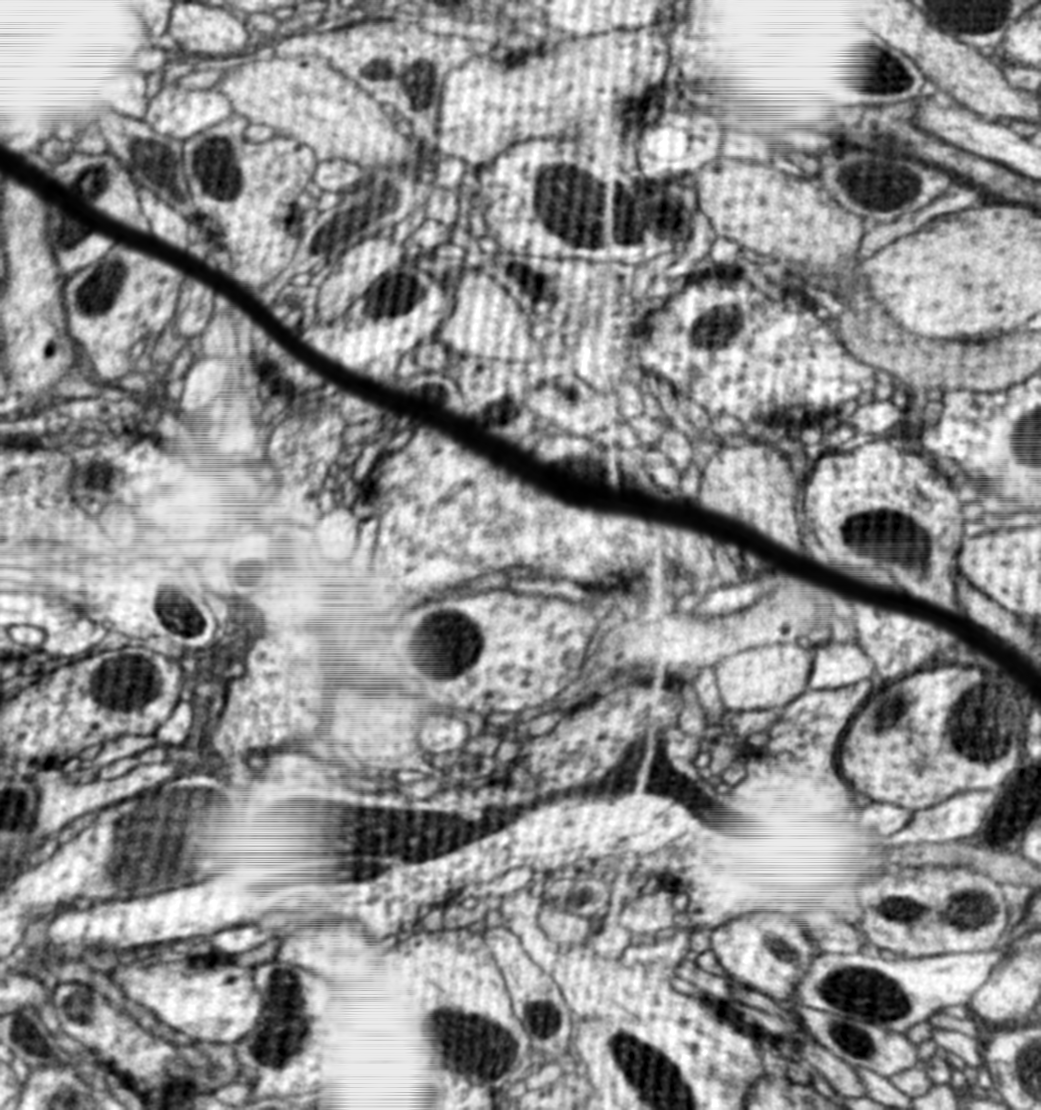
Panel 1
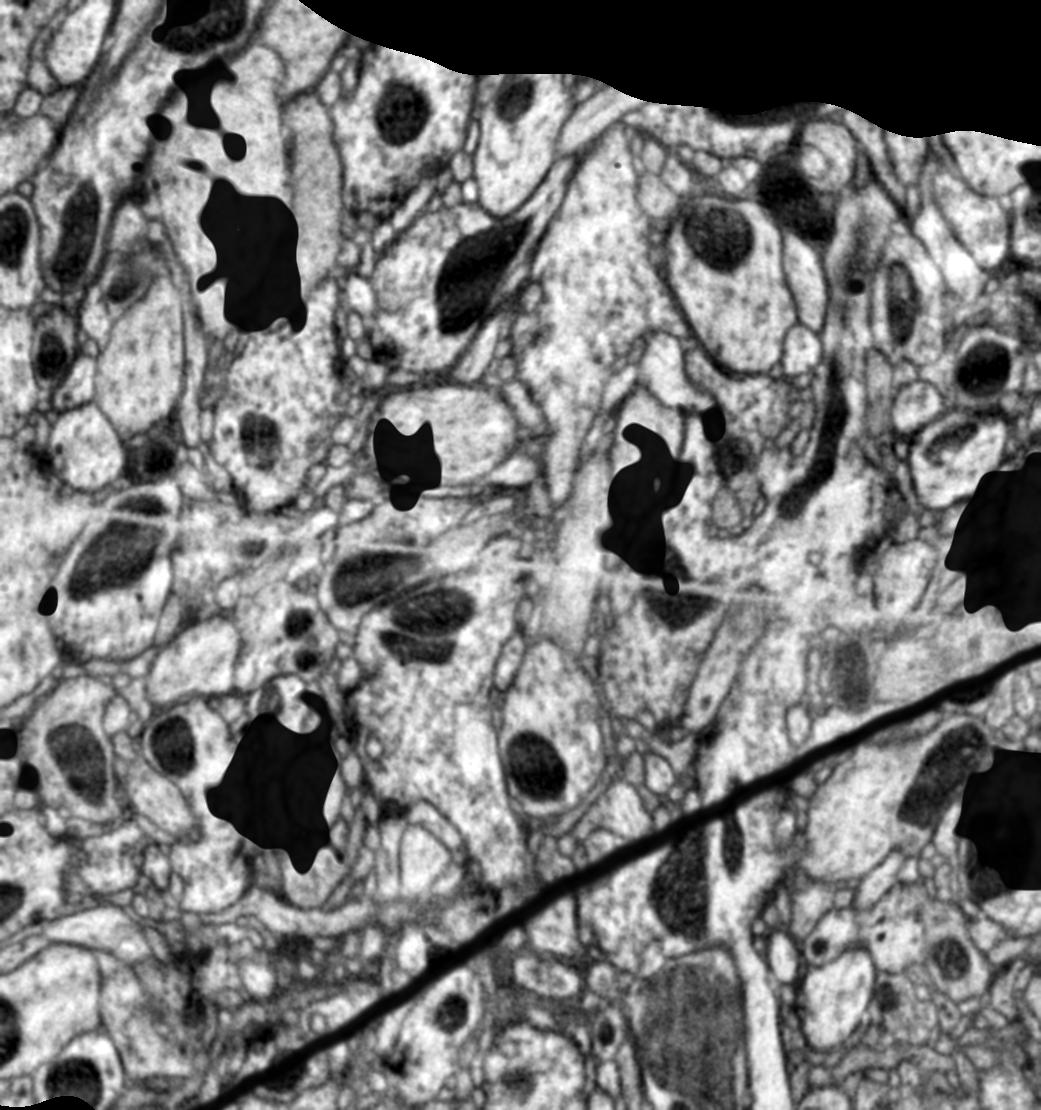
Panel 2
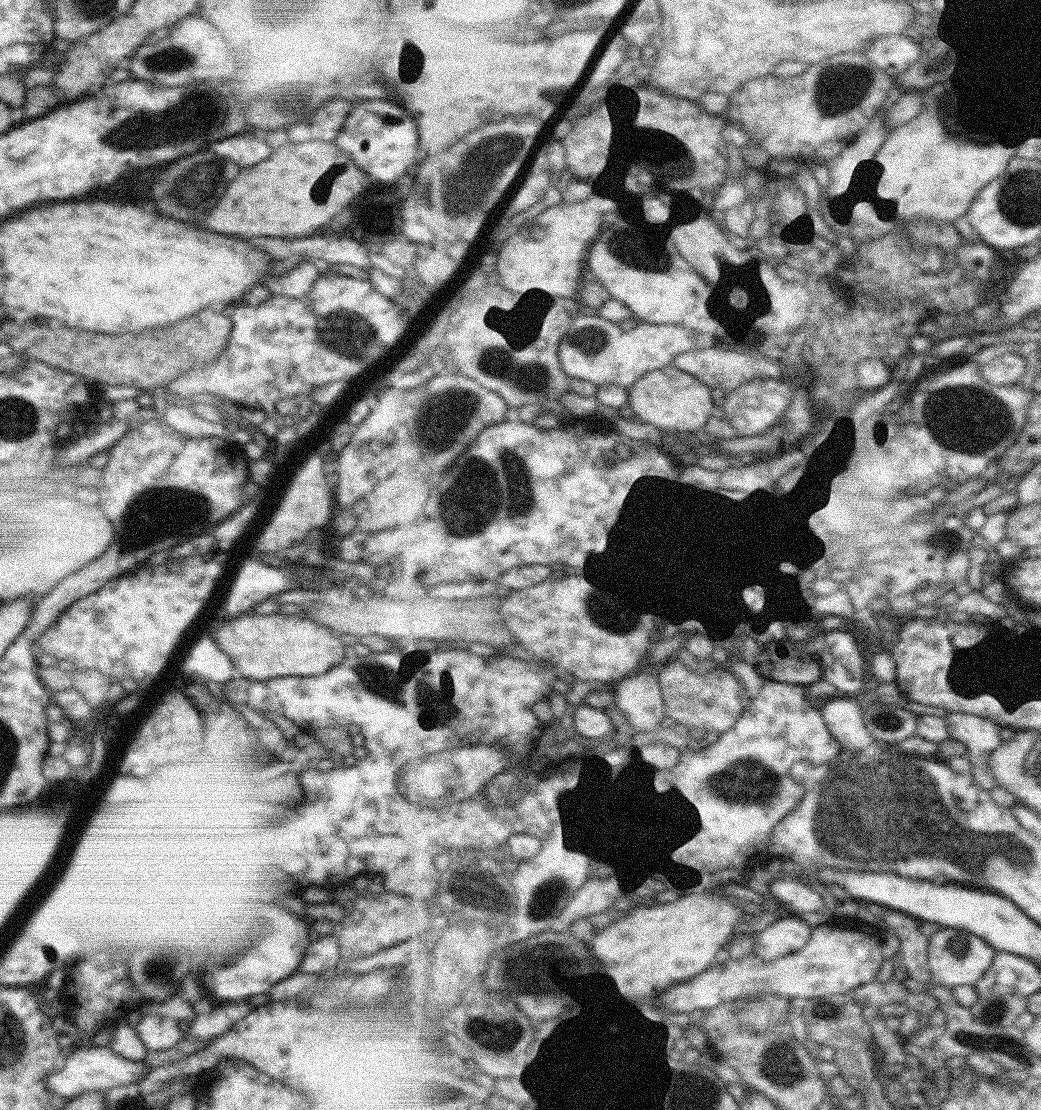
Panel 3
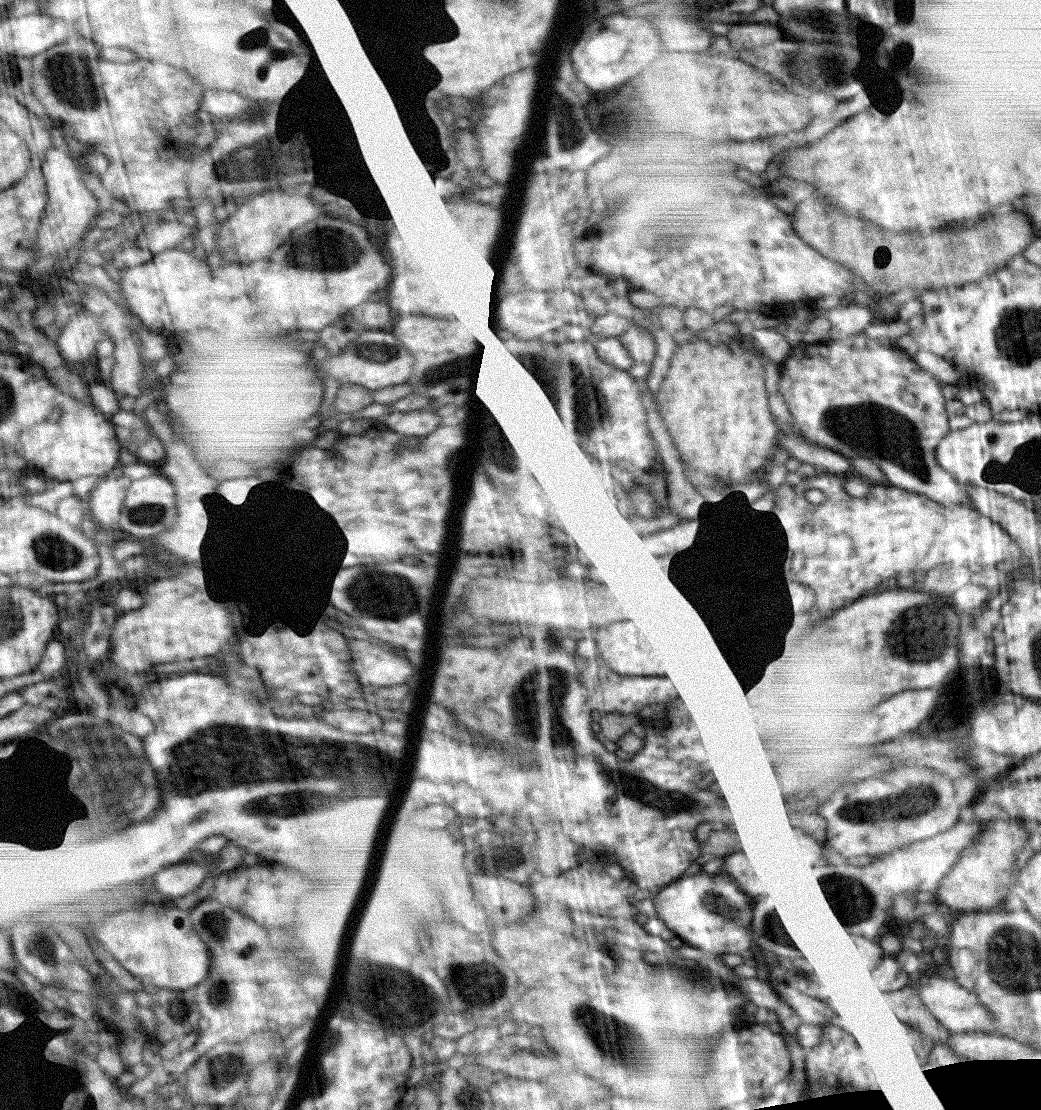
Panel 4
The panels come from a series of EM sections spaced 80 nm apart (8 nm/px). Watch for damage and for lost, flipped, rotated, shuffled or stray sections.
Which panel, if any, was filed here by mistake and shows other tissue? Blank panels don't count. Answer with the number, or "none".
none

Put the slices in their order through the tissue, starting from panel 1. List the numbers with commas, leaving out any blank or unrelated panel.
1, 4, 2, 3

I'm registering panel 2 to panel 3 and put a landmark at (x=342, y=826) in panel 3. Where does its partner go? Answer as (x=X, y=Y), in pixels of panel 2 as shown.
(x=816, y=528)

